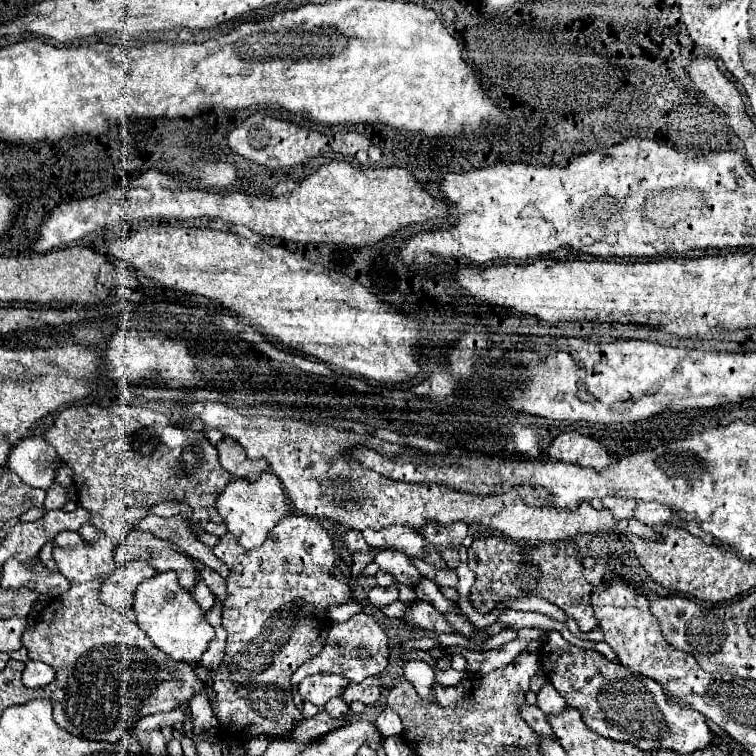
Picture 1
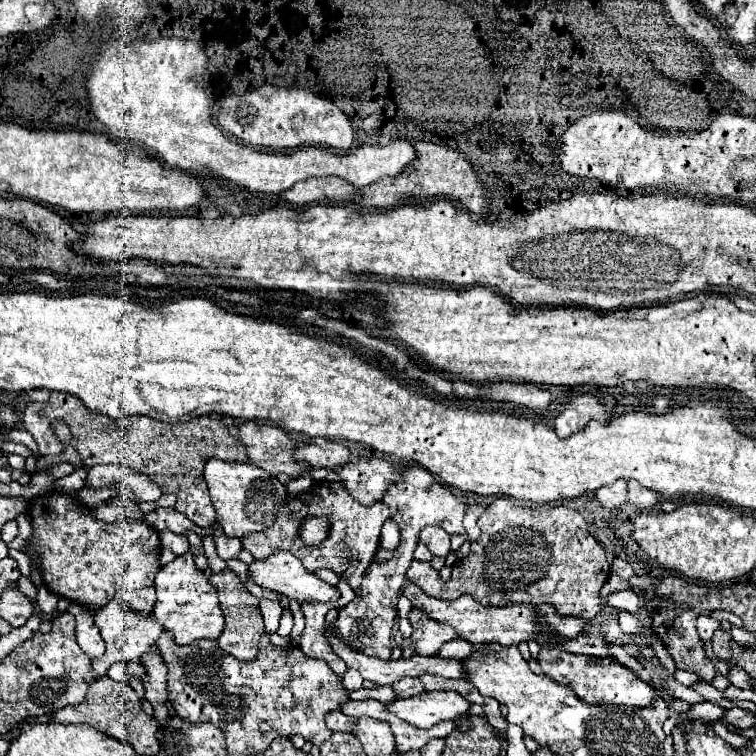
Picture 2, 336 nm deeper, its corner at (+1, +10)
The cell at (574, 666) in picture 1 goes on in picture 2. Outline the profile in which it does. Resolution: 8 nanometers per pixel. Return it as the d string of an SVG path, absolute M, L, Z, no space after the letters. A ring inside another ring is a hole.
M541 647L539 653L541 669L547 677L551 677L557 683L573 687L573 691L591 705L627 705L627 707L651 707L657 699L657 689L643 681L633 669L625 667L613 657L589 657L589 655L573 655L561 649Z

